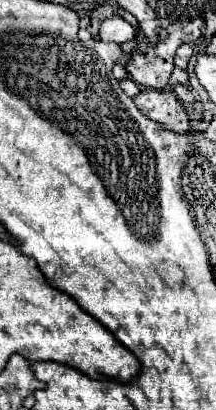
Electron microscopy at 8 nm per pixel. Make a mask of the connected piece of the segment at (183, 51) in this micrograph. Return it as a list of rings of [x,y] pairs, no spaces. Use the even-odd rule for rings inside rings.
[[[181,45],[175,53],[175,65],[181,69],[187,69],[187,61],[193,55],[193,47],[191,45]]]

